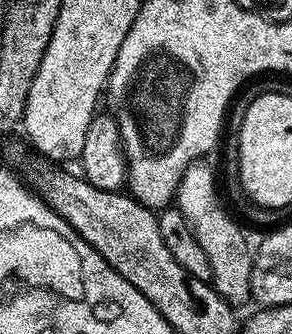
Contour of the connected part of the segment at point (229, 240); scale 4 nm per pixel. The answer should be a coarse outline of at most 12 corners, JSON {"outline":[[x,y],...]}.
{"outline":[[204,160],[185,169],[176,208],[212,287],[240,307],[251,297],[254,250]]}

